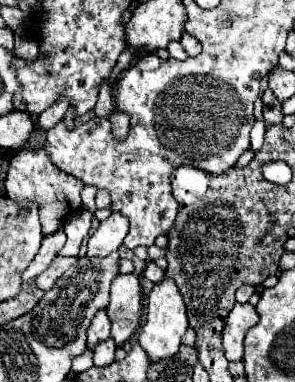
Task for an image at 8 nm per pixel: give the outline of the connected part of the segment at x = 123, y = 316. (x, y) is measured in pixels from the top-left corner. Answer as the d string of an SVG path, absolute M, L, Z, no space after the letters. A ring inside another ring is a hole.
M117 275L111 285L111 301L107 305L111 319L111 337L123 345L135 333L141 319L141 285L139 275Z

